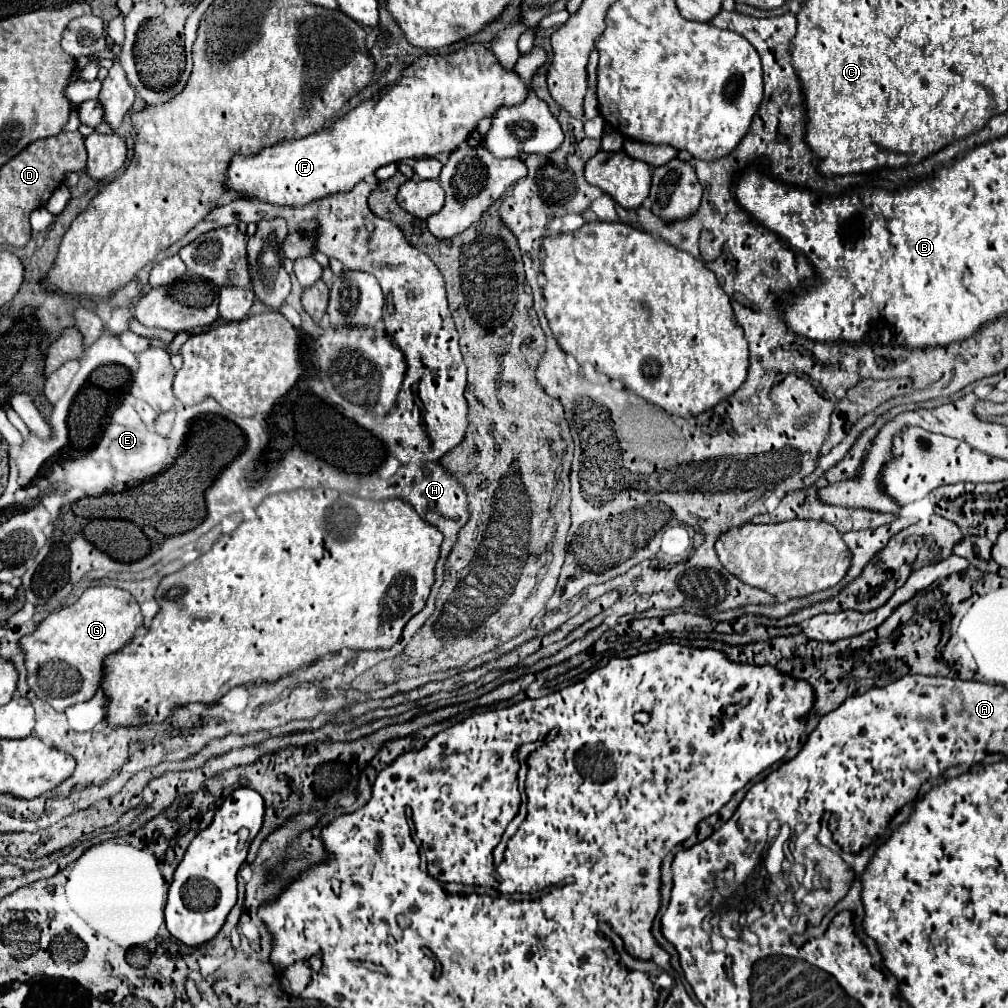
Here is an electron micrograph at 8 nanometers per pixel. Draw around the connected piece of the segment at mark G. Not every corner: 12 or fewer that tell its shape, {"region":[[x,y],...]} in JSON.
{"region":[[86,589],[20,639],[28,685],[58,713],[92,699],[142,613]]}

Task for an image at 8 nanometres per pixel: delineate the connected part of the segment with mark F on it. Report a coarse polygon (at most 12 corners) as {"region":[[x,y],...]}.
{"region":[[470,45],[424,55],[340,121],[234,155],[224,189],[304,207],[452,153],[524,101]]}

